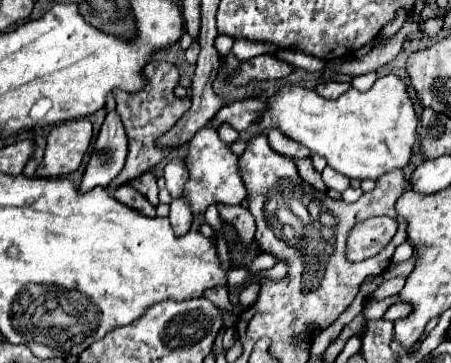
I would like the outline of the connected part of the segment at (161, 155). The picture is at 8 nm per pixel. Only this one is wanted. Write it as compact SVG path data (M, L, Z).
M149 63L143 69L143 77L147 79L147 85L143 89L139 89L137 93L125 93L121 89L113 89L113 95L117 99L117 113L121 115L121 121L125 125L127 137L129 137L129 155L127 155L127 163L123 167L123 171L115 177L115 181L107 187L107 189L117 189L117 185L125 185L137 177L141 177L141 173L149 171L151 167L155 167L157 163L161 163L169 151L163 151L157 147L157 139L167 133L189 109L191 99L189 97L175 97L173 89L179 83L179 73L177 67L171 63Z

